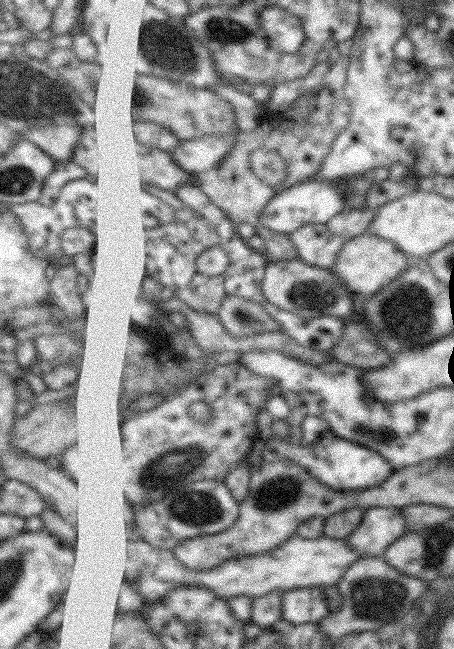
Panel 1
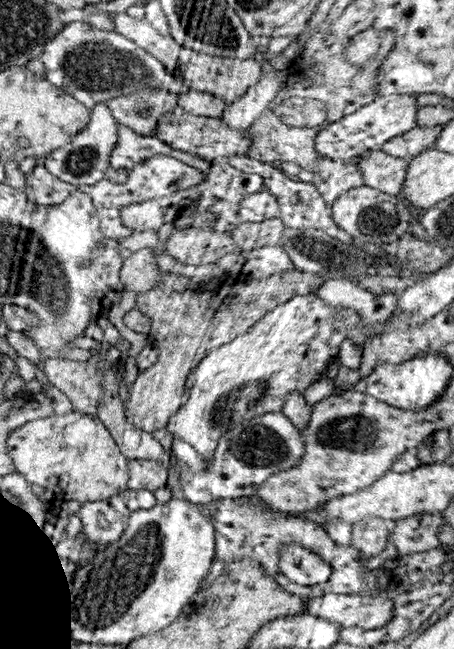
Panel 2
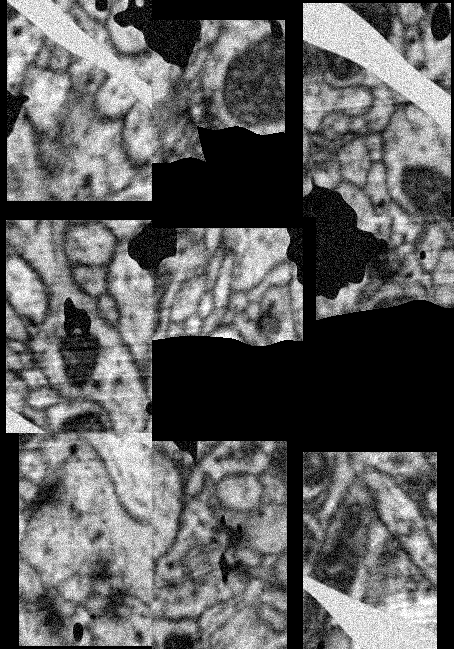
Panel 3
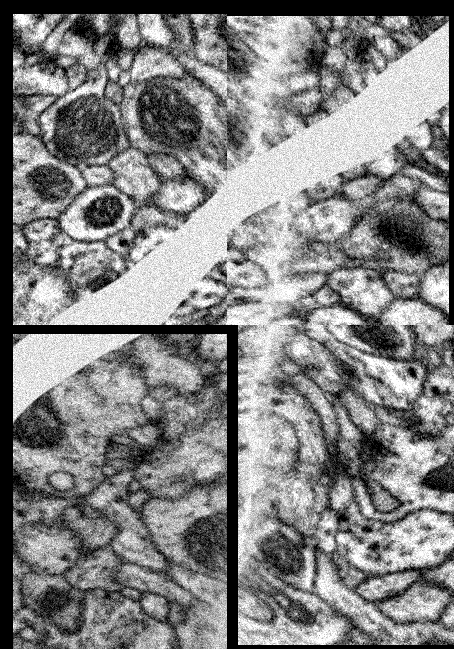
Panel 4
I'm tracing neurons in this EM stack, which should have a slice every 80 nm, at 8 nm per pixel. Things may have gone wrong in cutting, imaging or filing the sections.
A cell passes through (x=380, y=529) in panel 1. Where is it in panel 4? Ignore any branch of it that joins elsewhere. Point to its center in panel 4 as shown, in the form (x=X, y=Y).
(x=425, y=601)

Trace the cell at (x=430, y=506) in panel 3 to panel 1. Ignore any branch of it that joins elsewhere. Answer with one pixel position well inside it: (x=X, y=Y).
(x=346, y=465)

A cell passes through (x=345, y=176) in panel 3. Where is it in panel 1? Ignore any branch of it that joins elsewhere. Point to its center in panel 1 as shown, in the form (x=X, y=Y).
(x=19, y=499)

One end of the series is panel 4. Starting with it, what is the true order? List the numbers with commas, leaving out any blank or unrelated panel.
4, 1, 2, 3

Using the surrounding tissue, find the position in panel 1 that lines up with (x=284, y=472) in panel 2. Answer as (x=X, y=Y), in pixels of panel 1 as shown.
(x=209, y=533)

